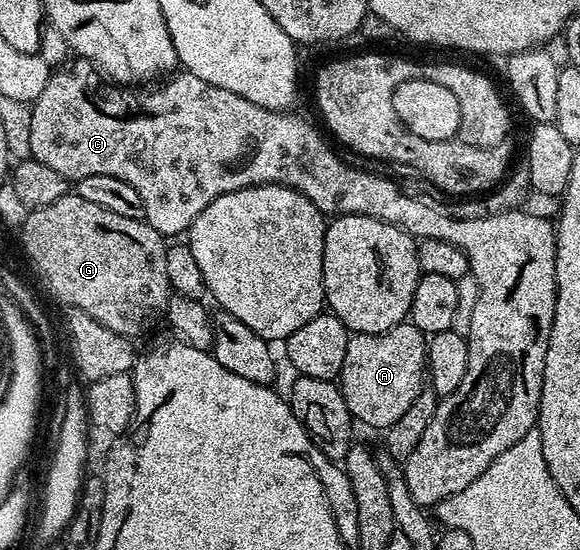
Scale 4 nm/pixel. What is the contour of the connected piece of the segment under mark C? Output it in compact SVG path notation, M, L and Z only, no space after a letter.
M75 59L75 62L68 69L57 70L56 68L50 74L41 95L38 95L31 105L32 123L30 124L29 140L31 157L47 164L71 183L80 181L81 178L89 175L113 175L117 179L125 179L125 183L129 183L129 187L133 187L133 191L137 191L137 195L141 195L143 217L147 224L153 227L153 231L162 233L167 239L178 238L175 237L178 233L186 234L197 219L197 215L201 215L201 211L205 211L205 207L209 207L209 203L213 203L213 199L217 199L221 195L229 195L233 191L241 191L254 185L284 185L293 191L304 193L309 199L309 203L313 203L313 207L317 207L324 215L330 215L332 218L344 217L345 215L369 215L373 219L381 219L385 223L397 226L398 229L403 229L410 237L441 239L445 243L453 243L453 247L457 247L467 257L469 276L477 279L477 287L479 288L477 303L473 303L473 315L469 319L469 331L465 335L469 347L469 367L465 371L465 379L461 379L461 387L457 387L457 391L453 391L449 396L440 400L429 427L425 427L425 435L421 435L421 443L417 443L413 455L409 455L409 459L402 462L405 483L409 483L409 491L413 495L413 499L417 499L419 505L424 507L438 506L445 499L457 495L457 491L465 491L465 487L469 487L469 483L473 483L473 479L477 479L477 475L481 475L485 471L485 467L489 467L491 461L497 459L497 455L501 455L501 451L509 451L509 447L513 447L513 443L517 443L526 433L530 433L536 428L539 420L541 383L545 371L545 351L549 347L549 335L553 327L555 300L557 299L555 225L548 218L529 215L525 211L489 215L488 217L478 215L467 215L467 218L454 217L449 210L442 209L439 205L430 205L429 202L422 201L421 198L414 197L411 193L403 193L402 187L397 182L390 181L389 178L382 177L379 173L370 173L367 169L346 165L331 150L332 142L326 136L323 138L305 118L294 117L294 112L257 107L257 103L249 103L249 99L245 99L241 95L233 95L233 91L225 91L225 87L205 83L205 79L197 79L197 75L186 71L176 72L159 84L154 87L124 87L104 79L91 62L82 59Z

